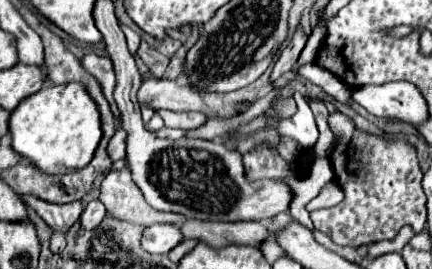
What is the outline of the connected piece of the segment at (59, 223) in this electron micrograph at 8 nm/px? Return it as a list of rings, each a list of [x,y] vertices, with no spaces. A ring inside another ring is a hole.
[[[20,195],[20,197],[28,207],[32,207],[54,229],[52,245],[62,245],[62,237],[64,237],[66,229],[70,229],[82,213],[82,201],[74,201],[68,205],[54,205],[54,203],[46,203],[34,195]]]

